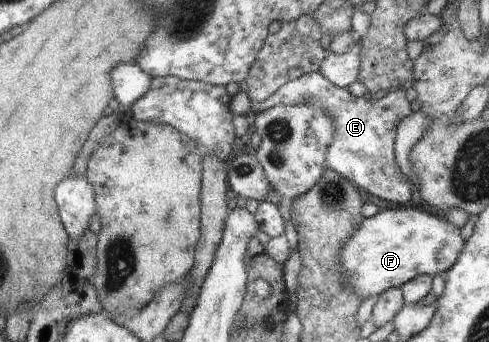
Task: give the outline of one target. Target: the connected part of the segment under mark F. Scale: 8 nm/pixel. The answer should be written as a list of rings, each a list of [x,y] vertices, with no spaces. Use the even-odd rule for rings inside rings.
[[[419,206],[381,209],[356,230],[343,247],[343,274],[352,289],[361,297],[379,296],[390,288],[398,288],[416,276],[448,272],[463,248],[460,230],[446,218],[430,214]]]

